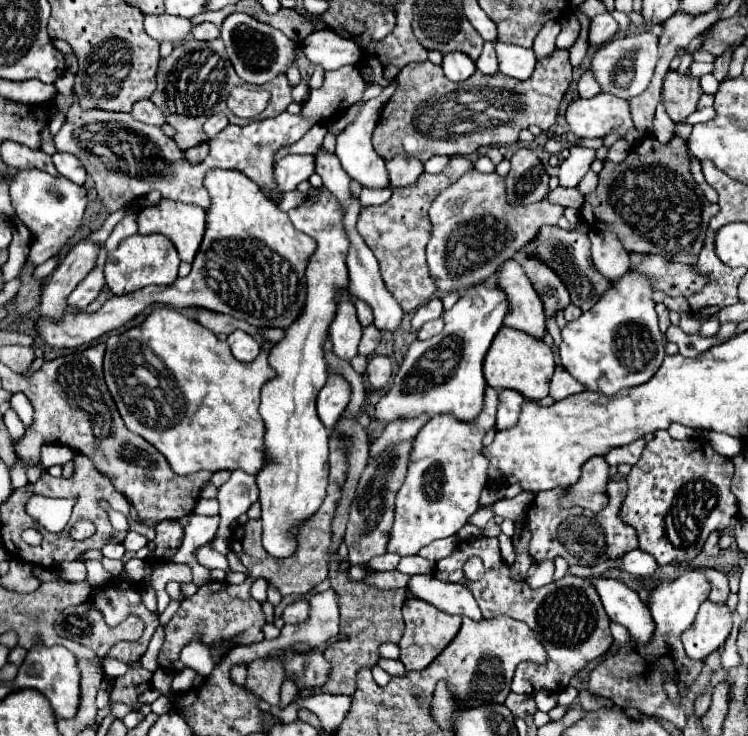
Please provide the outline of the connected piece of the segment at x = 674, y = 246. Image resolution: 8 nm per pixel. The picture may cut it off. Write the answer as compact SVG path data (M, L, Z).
M646 135L632 147L632 151L622 163L604 161L598 187L584 197L580 215L590 229L616 233L628 253L656 253L666 259L674 259L676 263L692 265L698 261L698 253L704 245L710 219L718 215L718 205L704 199L700 185L690 173L690 155L686 139L674 135L668 143L660 143L654 135Z

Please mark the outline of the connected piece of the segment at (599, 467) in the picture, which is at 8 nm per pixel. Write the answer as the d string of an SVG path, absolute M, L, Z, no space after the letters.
M602 457L588 459L582 465L582 479L570 487L570 495L562 499L562 507L580 505L592 513L600 513L608 504L606 492L608 483L608 465Z

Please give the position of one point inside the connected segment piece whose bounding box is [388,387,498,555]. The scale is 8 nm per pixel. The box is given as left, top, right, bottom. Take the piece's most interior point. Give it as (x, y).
(447, 471)

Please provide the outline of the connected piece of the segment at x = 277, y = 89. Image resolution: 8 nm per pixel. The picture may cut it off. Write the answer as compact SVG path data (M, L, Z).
M280 75L278 79L274 79L272 82L265 85L274 85L274 93L270 93L270 103L268 107L262 111L264 117L276 117L280 115L282 111L286 111L286 107L292 103L292 97L290 97L290 85L286 81L286 75Z

